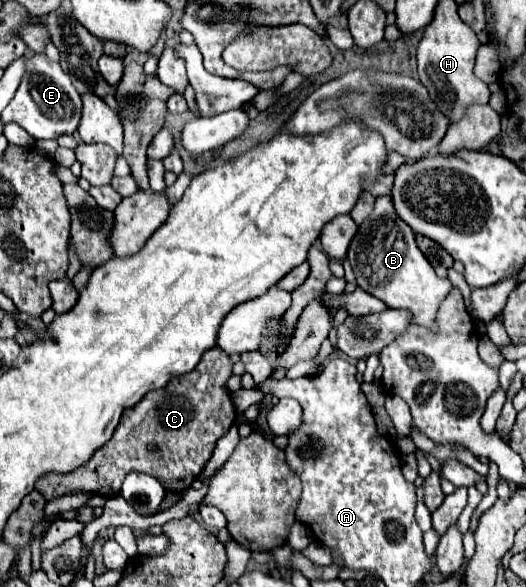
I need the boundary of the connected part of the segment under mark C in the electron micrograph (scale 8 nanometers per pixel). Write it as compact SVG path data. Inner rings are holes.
M212 347L202 355L194 371L174 377L166 387L146 393L140 403L126 409L112 439L100 447L86 465L66 475L48 473L38 479L36 489L48 501L76 489L102 497L114 497L122 487L126 471L134 469L156 477L164 483L166 491L184 493L210 461L216 441L234 425L236 411L230 393L226 391L230 375L230 357L220 347ZM148 443L156 443L158 451L148 451Z

